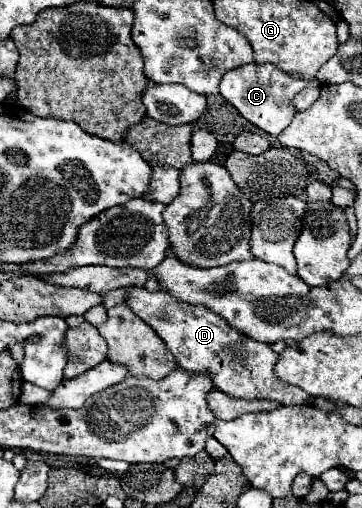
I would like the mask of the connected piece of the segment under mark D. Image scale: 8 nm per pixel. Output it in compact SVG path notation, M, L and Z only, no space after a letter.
M132 287L128 291L126 305L154 331L158 331L182 369L194 373L212 373L216 389L238 399L274 399L282 405L306 405L314 401L302 389L286 385L274 375L278 353L274 353L270 345L258 343L238 333L210 309L200 305L184 305L182 301L170 297L166 291L150 293L144 287Z

